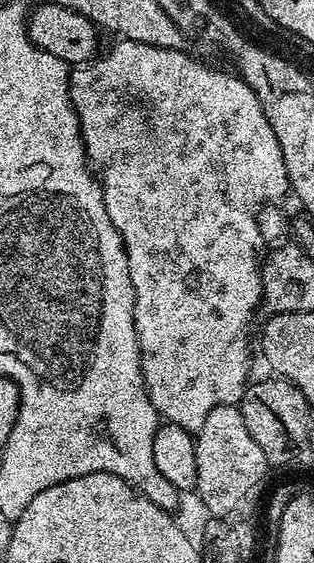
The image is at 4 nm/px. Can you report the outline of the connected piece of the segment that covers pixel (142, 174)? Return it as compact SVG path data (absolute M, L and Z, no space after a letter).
M121 39L115 42L107 53L106 50L99 52L94 60L71 68L70 102L78 116L86 156L100 178L108 219L112 219L116 231L122 236L128 255L128 271L134 292L134 326L142 352L146 394L156 407L159 418L197 435L200 427L204 427L208 411L221 405L238 405L251 380L250 324L254 321L254 312L259 312L262 303L264 260L264 244L257 225L258 213L263 206L281 202L281 197L291 192L290 180L276 131L272 131L272 123L268 123L264 107L260 107L260 99L256 99L252 87L245 85L241 77L233 72L221 73L218 69L209 69L204 62L189 57L189 52L180 49L152 47Z

